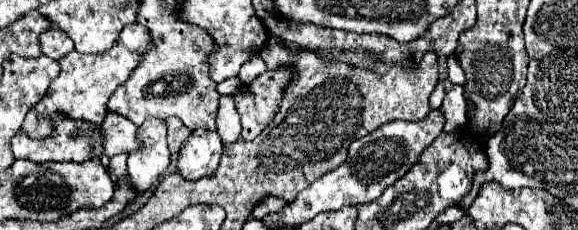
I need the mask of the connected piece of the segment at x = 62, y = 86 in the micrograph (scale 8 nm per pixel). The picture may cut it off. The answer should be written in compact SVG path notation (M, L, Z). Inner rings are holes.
M132 23L120 31L120 37L116 45L104 53L78 53L76 49L68 53L68 57L60 59L60 75L56 81L52 81L48 93L28 111L22 131L30 137L48 137L52 133L52 123L46 119L40 119L40 115L52 115L52 113L64 113L72 119L92 121L100 125L104 117L108 115L108 99L110 95L132 75L132 69L140 63L140 57L152 47L152 37L148 29L140 23Z

